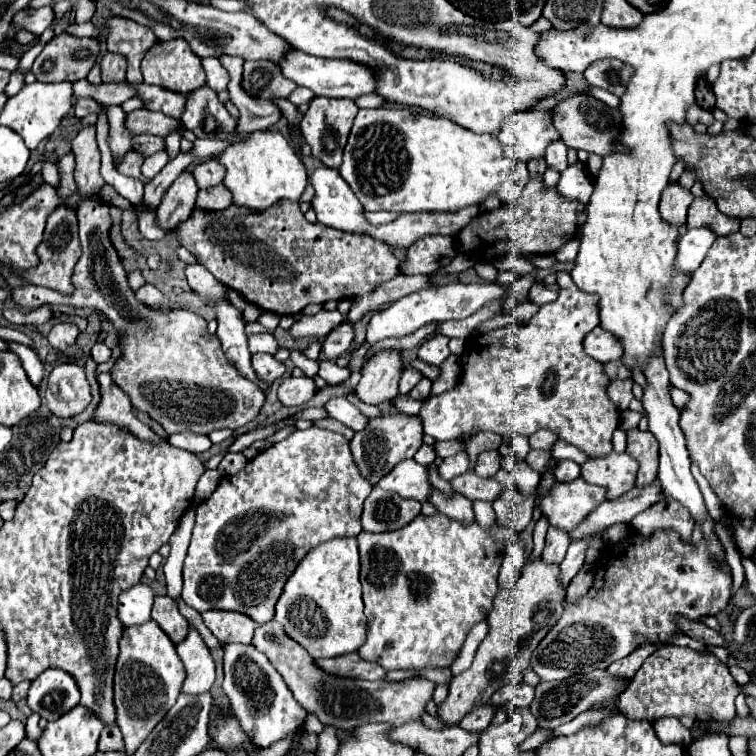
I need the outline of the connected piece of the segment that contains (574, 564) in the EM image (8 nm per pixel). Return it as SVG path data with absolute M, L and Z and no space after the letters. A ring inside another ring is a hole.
M588 537L586 541L576 541L568 547L568 553L566 553L566 559L560 563L560 575L558 575L558 581L562 587L568 587L572 577L580 571L580 567L584 565L584 559L586 559L586 547L588 547L588 541L592 537Z

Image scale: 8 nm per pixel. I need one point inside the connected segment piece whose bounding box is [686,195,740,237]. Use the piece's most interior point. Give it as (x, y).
(702, 213)

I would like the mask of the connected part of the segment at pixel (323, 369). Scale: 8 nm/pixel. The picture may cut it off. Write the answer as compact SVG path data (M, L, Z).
M320 361L320 371L318 375L328 383L328 385L338 385L350 377L352 369L350 367L338 367L336 361Z

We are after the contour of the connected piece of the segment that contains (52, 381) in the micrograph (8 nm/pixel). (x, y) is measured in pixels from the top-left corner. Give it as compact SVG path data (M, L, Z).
M62 363L54 367L48 377L46 401L48 409L60 419L80 415L92 401L84 369L76 363Z

